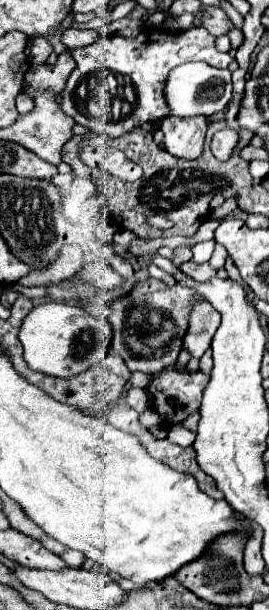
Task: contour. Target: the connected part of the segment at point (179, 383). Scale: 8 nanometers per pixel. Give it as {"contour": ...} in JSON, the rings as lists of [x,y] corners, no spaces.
{"contour":[[[167,370],[157,374],[147,390],[153,396],[153,410],[161,416],[165,426],[181,424],[189,414],[199,410],[203,388],[209,376],[203,372],[175,372]]]}

